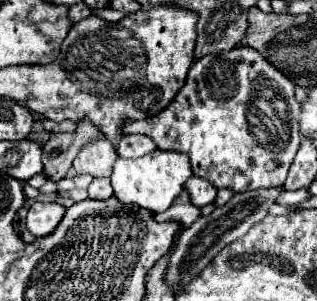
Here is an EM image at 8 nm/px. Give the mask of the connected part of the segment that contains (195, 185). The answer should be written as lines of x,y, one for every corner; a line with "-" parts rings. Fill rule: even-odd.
190,177
188,183
186,183
186,191
190,193
190,201
196,207
210,205
216,199
214,185
210,181
206,181
206,179
200,179
200,177

